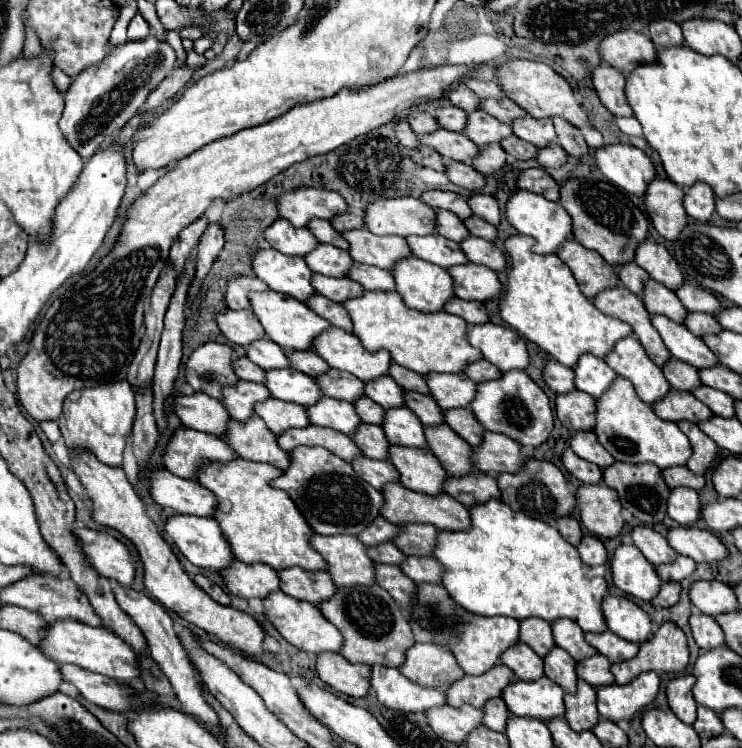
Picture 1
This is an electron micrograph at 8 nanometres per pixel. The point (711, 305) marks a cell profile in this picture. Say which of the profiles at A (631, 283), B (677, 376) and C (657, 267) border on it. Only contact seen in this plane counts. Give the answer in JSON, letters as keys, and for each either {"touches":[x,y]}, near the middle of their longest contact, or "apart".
{"A":"apart","B":"apart","C":{"touches":[679,286]}}

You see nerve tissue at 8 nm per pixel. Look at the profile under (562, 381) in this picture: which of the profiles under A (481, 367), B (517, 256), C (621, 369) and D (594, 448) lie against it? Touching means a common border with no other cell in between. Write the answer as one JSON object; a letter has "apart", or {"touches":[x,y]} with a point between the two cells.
{"A":"apart","B":{"touches":[562,364]},"C":"apart","D":"apart"}

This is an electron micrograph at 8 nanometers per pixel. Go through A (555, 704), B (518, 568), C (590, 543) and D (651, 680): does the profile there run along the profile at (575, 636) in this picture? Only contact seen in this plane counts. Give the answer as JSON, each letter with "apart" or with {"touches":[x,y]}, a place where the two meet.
{"A":"apart","B":{"touches":[572,620]},"C":"apart","D":"apart"}

